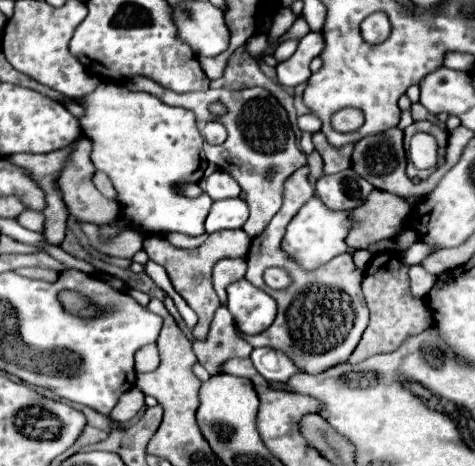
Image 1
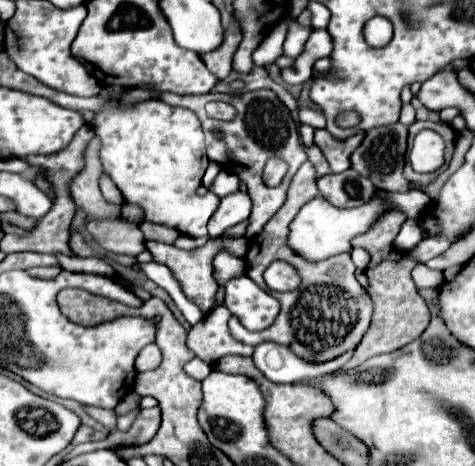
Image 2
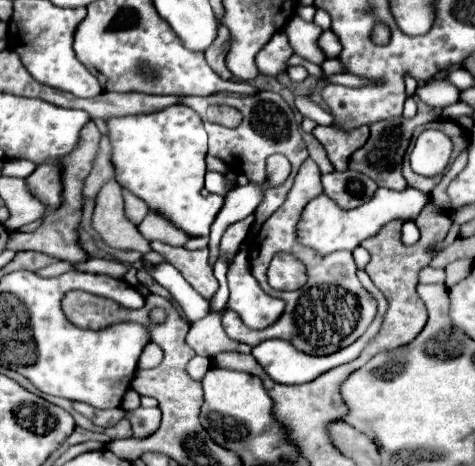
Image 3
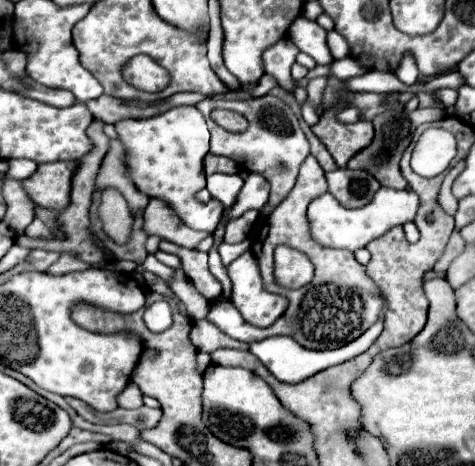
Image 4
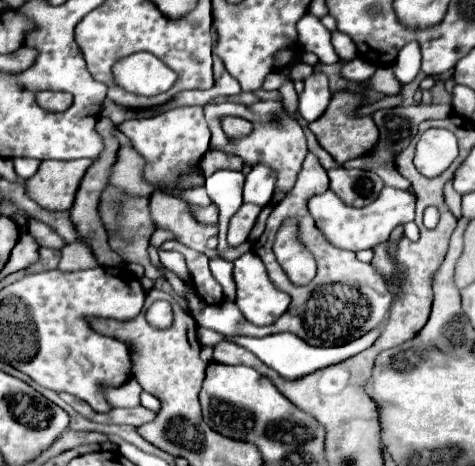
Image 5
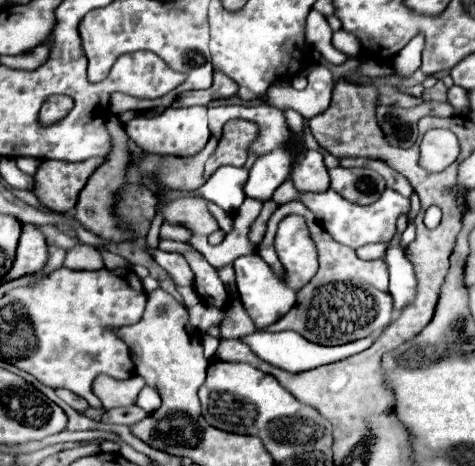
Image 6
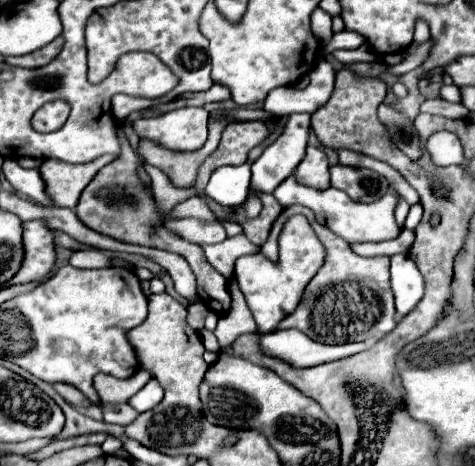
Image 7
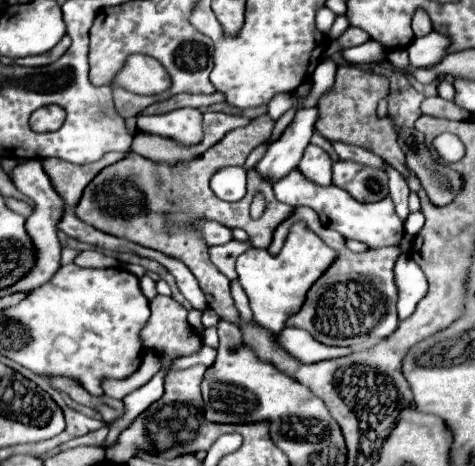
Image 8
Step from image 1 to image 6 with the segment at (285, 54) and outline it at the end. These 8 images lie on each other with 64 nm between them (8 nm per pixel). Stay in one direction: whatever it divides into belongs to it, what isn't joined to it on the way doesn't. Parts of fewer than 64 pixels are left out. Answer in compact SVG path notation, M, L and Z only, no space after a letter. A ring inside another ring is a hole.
M312 10L312 12L308 14L308 20L306 20L306 24L304 24L304 34L306 34L308 44L310 44L314 50L318 50L318 52L326 58L326 62L330 62L330 64L342 64L342 62L348 60L348 56L344 56L342 52L338 52L338 50L332 46L332 42L330 42L332 30L330 30L326 18L324 18L320 12Z

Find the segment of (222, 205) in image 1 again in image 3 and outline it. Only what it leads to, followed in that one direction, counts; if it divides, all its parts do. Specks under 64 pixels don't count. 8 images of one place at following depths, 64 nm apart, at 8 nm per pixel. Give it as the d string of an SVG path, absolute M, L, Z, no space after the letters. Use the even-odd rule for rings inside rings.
M246 184L246 186L238 186L234 190L230 190L224 198L224 206L218 212L209 234L209 262L213 267L219 255L219 243L224 230L234 224L244 220L248 214L252 214L256 210L256 206L262 200L262 190L256 184Z

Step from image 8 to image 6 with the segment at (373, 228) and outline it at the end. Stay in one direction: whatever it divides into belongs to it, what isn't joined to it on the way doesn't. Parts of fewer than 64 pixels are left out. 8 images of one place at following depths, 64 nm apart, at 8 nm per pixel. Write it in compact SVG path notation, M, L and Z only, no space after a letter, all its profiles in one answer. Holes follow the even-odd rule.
M291 179L286 180L281 184L274 192L272 199L278 205L285 204L291 201L291 197L302 200L312 212L314 216L318 218L320 226L338 242L338 244L344 244L348 248L357 250L364 244L376 244L376 242L390 242L390 238L394 236L396 232L396 220L402 212L410 212L410 200L402 194L398 194L396 190L390 190L386 188L382 192L382 196L367 206L360 206L344 200L342 196L338 196L338 192L334 190L326 190L326 192L320 192L320 194L314 194L314 192L300 193L296 190Z

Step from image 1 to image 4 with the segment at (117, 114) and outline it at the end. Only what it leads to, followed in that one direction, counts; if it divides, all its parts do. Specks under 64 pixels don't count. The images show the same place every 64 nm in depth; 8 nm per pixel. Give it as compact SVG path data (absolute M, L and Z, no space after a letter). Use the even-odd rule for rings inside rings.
M176 106L166 110L164 114L152 116L152 118L140 118L140 120L120 120L114 124L118 140L124 146L124 162L128 166L128 176L134 182L134 186L144 192L148 198L158 198L166 202L176 216L192 230L200 232L214 232L224 206L216 198L212 198L208 204L200 202L196 198L196 192L200 192L206 186L206 176L204 176L204 156L208 154L208 128L204 122L204 116L194 108L194 106Z

